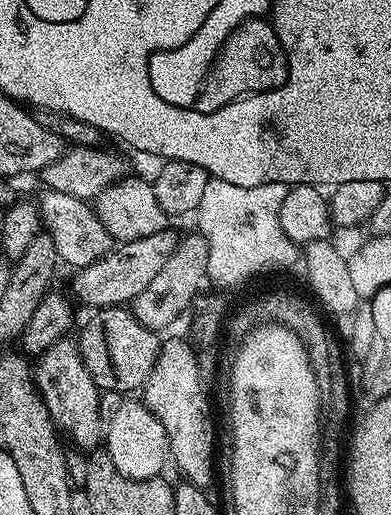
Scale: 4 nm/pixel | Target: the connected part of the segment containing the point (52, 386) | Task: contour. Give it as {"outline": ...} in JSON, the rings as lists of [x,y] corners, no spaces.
{"outline":[[[59,339],[37,358],[36,363],[38,366],[35,364],[32,369],[34,388],[46,404],[55,426],[65,436],[67,433],[80,448],[97,450],[104,437],[102,401],[98,398],[100,390],[88,367],[82,362],[82,352],[77,344],[70,339]]]}

